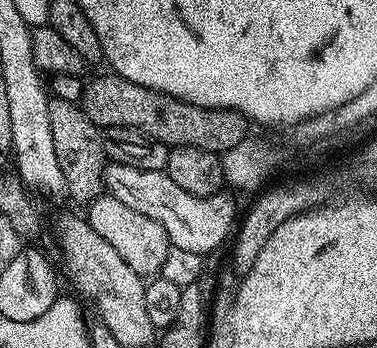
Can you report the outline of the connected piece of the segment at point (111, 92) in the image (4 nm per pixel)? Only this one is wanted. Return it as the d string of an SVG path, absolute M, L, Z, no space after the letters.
M106 74L84 86L81 104L84 113L100 129L108 127L137 129L137 133L145 133L145 137L149 137L152 141L161 141L168 149L192 147L216 153L233 149L248 138L249 120L239 111L228 107L193 105L189 101L154 91L145 85L137 85L120 75Z

